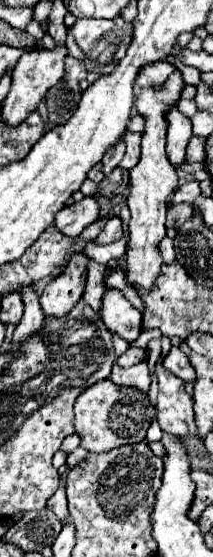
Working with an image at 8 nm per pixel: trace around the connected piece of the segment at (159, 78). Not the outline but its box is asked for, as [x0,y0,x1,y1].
[137,61,177,89]

